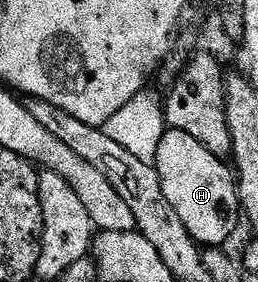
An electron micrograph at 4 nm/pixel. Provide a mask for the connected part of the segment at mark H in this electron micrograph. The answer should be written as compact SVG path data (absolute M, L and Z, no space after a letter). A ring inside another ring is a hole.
M167 128L161 138L161 146L157 146L157 158L154 165L161 178L161 190L165 190L165 198L169 198L169 206L173 206L173 210L177 210L181 222L185 222L185 230L189 230L189 234L200 246L226 245L226 240L234 234L239 220L241 224L241 205L237 180L232 169L228 165L227 169L223 164L226 163L220 157L205 150L205 146L201 146L201 142L197 142L197 138L185 134L185 130Z

